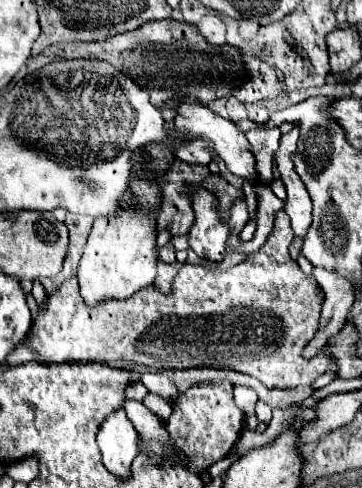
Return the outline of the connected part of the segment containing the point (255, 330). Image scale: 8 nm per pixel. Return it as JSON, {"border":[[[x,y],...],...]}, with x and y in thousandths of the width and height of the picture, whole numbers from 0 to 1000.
{"border":[[[787,432],[760,441],[754,469],[710,518],[693,518],[677,535],[622,551],[583,555],[561,543],[511,539],[478,576],[472,600],[445,600],[434,588],[412,584],[378,605],[345,617],[296,617],[273,629],[240,629],[218,605],[213,568],[185,572],[146,605],[124,637],[108,637],[97,654],[80,703],[108,723],[108,740],[130,744],[224,744],[251,736],[279,740],[390,740],[406,744],[406,760],[450,756],[517,756],[517,752],[588,752],[588,756],[644,756],[710,773],[743,797],[804,793],[804,781],[826,773],[820,752],[848,744],[837,732],[837,711],[859,703],[881,678],[892,605],[876,580],[843,564],[820,535],[798,523],[798,502],[809,494],[809,469]]]}

